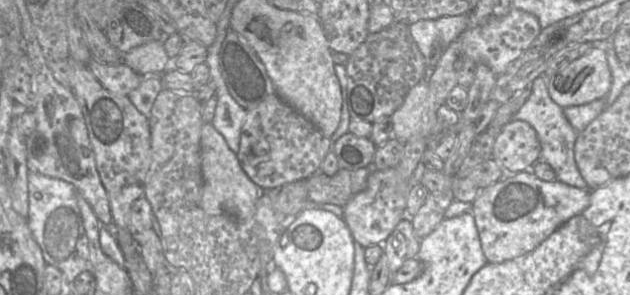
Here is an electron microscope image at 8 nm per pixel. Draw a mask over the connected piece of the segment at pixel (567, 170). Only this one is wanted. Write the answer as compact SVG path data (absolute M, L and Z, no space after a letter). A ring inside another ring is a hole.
M538 76L535 78L530 89L530 96L512 119L525 121L535 129L541 144L540 160L545 161L553 168L558 181L570 186L586 189L590 192L592 189L588 188L575 161L574 145L577 138L577 131L567 120L563 108L555 103L549 96L546 77Z

